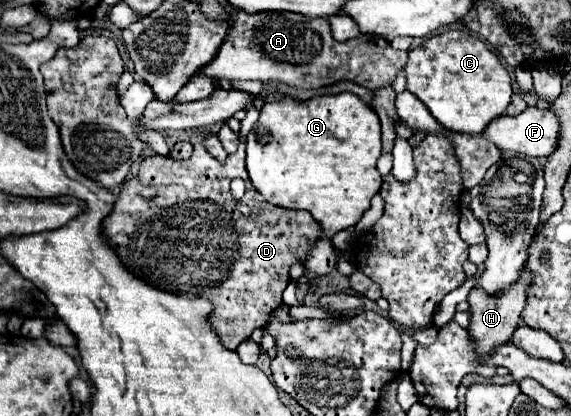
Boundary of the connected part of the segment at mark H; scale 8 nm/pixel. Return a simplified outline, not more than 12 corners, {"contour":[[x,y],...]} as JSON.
{"contour":[[531,274],[497,298],[469,294],[469,336],[481,360],[511,342]]}

